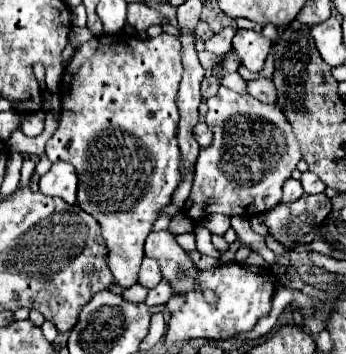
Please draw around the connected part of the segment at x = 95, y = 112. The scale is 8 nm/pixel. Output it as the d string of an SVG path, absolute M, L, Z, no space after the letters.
M118 32L102 34L80 44L60 80L60 126L46 142L44 152L50 162L64 160L76 168L78 204L98 220L108 246L108 268L114 274L114 282L122 288L130 288L138 282L144 240L182 180L180 148L176 142L180 120L176 98L182 72L182 44L178 38L160 34L158 38L140 40Z

